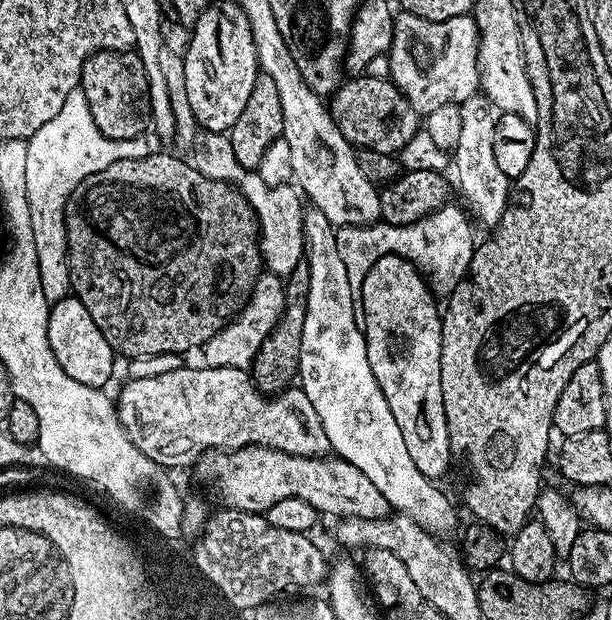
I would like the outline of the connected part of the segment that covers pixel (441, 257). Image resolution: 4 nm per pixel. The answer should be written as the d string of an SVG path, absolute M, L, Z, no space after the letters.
M445 204L405 226L395 226L379 220L368 226L342 226L337 229L336 243L342 256L342 264L346 264L346 276L350 276L350 296L354 296L356 315L363 315L364 312L362 284L366 280L366 272L370 272L378 258L387 254L396 254L399 258L413 262L416 269L424 275L433 295L452 295L454 288L458 288L458 284L467 276L472 253L478 245L477 239L472 239L473 223L465 207L460 206Z

